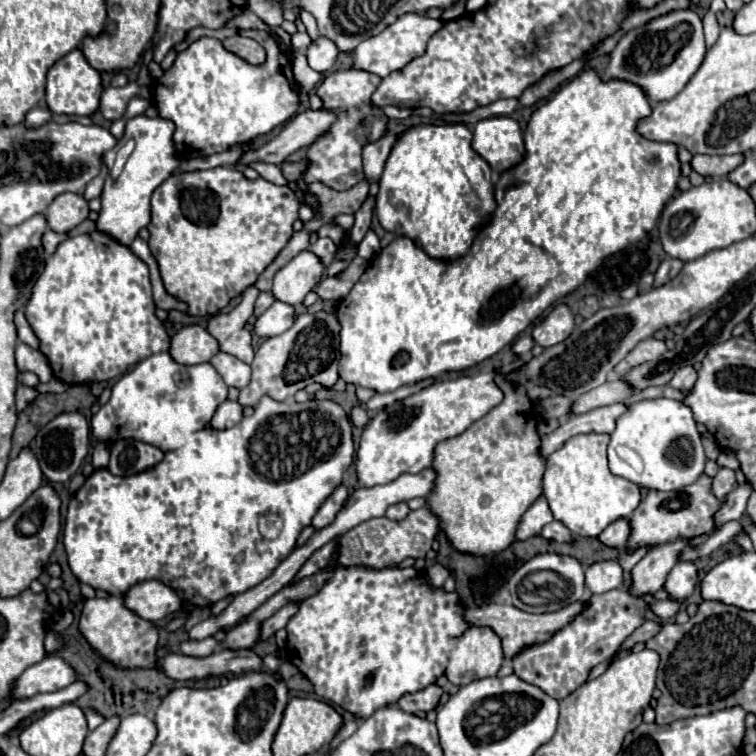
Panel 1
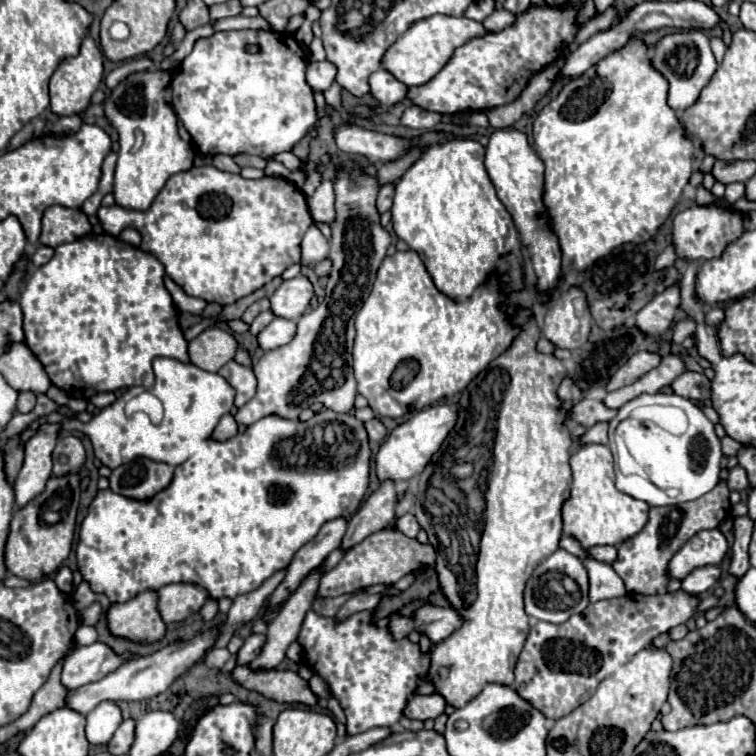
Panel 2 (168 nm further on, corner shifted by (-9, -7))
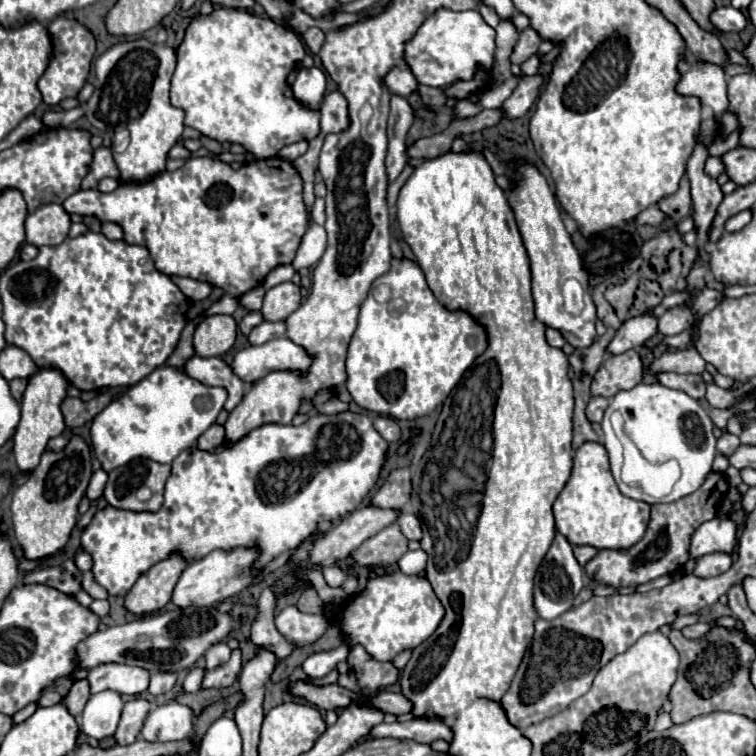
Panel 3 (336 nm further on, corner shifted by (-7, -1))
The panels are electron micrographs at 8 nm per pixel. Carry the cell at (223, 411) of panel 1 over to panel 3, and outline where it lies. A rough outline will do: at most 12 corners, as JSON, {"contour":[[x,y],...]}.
{"contour":[[215,422],[199,436],[201,450],[215,450],[225,440],[225,428]]}

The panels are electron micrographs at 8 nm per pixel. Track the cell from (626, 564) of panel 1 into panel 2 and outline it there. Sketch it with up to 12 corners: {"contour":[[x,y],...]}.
{"contour":[[593,546],[587,556],[605,564],[617,558],[615,546]]}

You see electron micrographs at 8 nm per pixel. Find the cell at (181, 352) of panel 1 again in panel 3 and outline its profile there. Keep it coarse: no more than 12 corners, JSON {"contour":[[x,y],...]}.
{"contour":[[209,316],[193,336],[195,354],[221,356],[237,340],[231,316]]}

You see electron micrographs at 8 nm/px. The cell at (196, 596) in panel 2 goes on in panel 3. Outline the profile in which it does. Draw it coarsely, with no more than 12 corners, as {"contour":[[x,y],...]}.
{"contour":[[213,550],[175,584],[179,608],[215,606],[251,584],[257,552]]}

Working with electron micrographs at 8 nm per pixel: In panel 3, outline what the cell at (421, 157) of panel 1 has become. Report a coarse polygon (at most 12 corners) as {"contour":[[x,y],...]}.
{"contour":[[483,152],[419,164],[397,222],[489,346],[411,474],[439,628],[413,714],[501,700],[571,476],[545,342]]}

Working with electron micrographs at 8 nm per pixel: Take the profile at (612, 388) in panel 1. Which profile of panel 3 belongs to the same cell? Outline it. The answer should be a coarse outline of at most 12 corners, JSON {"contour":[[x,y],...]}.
{"contour":[[695,348],[667,350],[649,372],[701,374],[705,360]]}

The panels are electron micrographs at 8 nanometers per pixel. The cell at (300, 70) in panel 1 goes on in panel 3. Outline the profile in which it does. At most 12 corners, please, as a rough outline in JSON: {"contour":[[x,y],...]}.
{"contour":[[308,141],[291,144],[279,151],[278,156],[293,162],[307,151]]}

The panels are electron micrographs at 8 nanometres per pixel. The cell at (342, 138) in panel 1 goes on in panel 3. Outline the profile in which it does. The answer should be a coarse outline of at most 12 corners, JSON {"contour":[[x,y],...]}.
{"contour":[[407,64],[387,72],[385,84],[391,94],[407,98],[417,80]]}

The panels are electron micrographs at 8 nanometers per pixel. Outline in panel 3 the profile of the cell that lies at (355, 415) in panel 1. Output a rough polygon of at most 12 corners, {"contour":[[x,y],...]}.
{"contour":[[373,418],[373,428],[387,440],[399,442],[401,430],[393,418]]}

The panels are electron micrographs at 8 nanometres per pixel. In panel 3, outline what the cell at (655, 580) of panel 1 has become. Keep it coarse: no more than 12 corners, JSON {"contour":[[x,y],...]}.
{"contour":[[731,518],[703,522],[691,536],[691,558],[731,552]]}

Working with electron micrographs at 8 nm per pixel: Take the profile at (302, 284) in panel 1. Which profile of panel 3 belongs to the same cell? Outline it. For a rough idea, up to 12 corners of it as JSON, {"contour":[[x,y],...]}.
{"contour":[[283,282],[267,290],[263,318],[285,320],[301,304],[301,288]]}

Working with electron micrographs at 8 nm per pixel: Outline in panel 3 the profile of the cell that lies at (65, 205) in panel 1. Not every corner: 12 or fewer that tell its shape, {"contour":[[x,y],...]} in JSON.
{"contour":[[61,204],[37,208],[25,220],[27,242],[57,246],[71,228]]}

